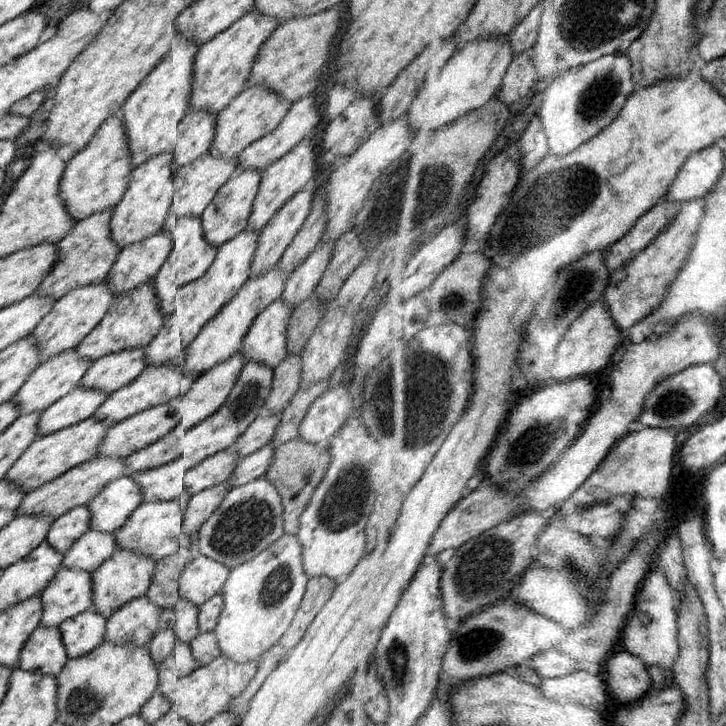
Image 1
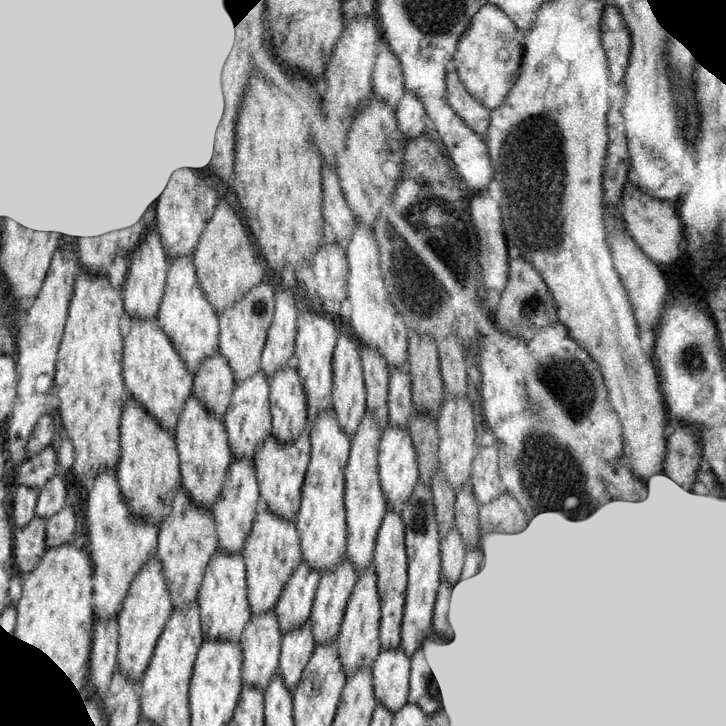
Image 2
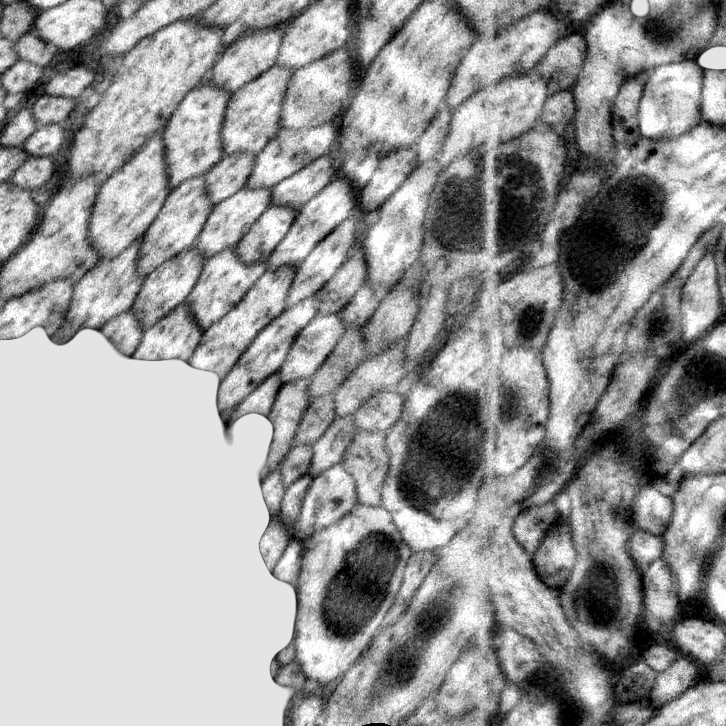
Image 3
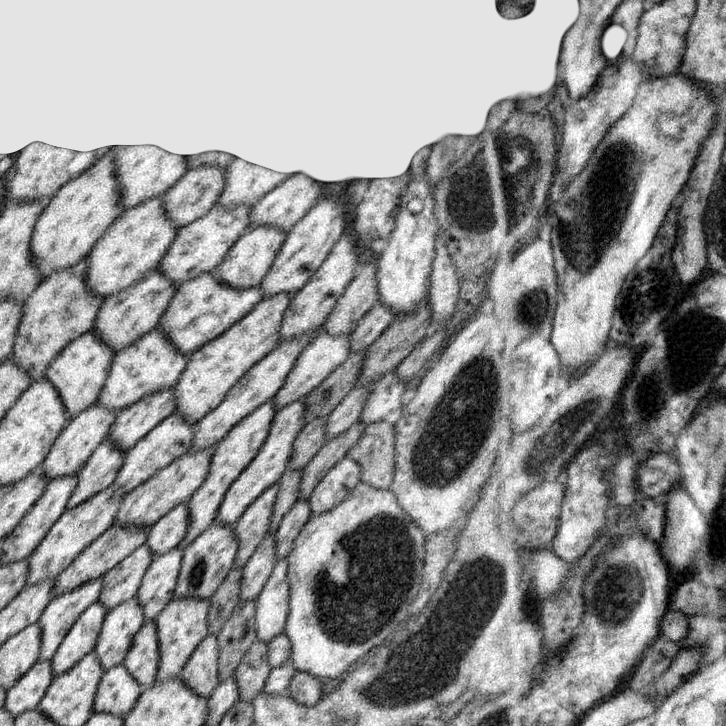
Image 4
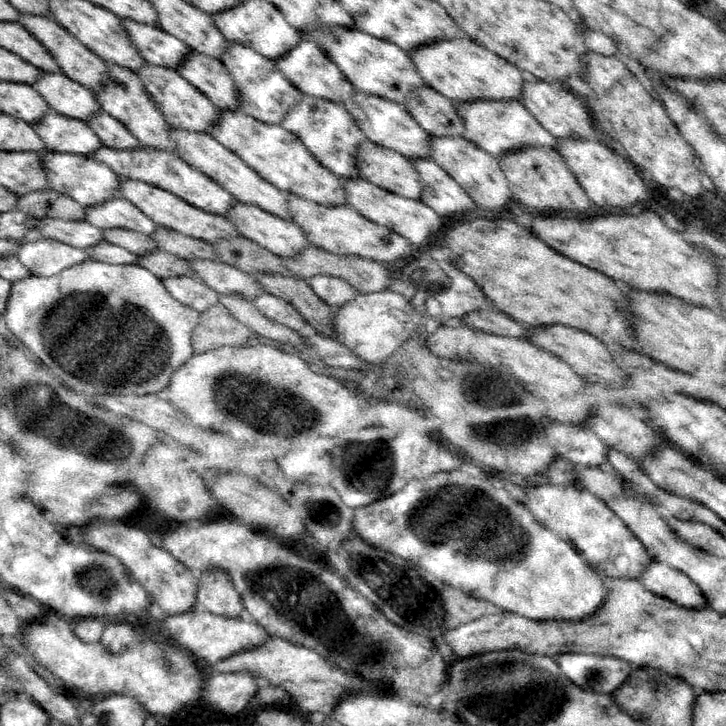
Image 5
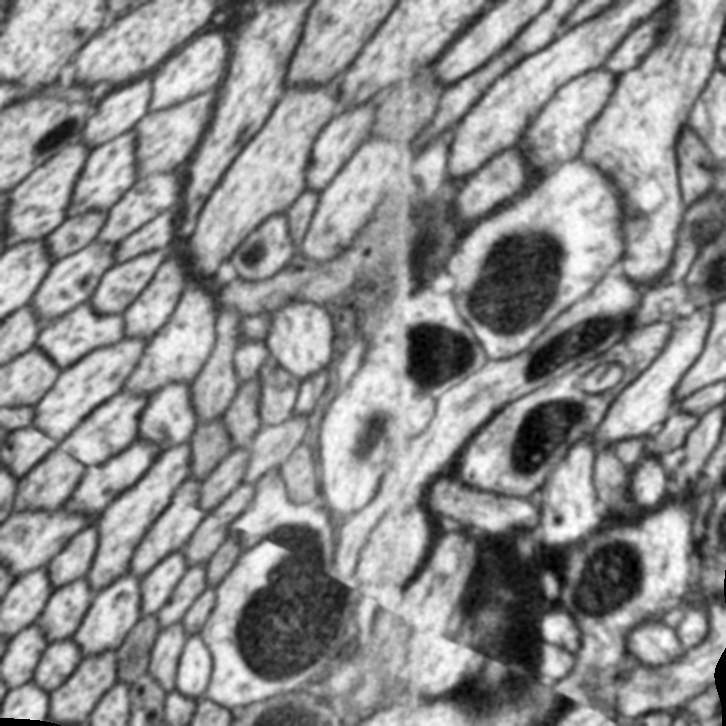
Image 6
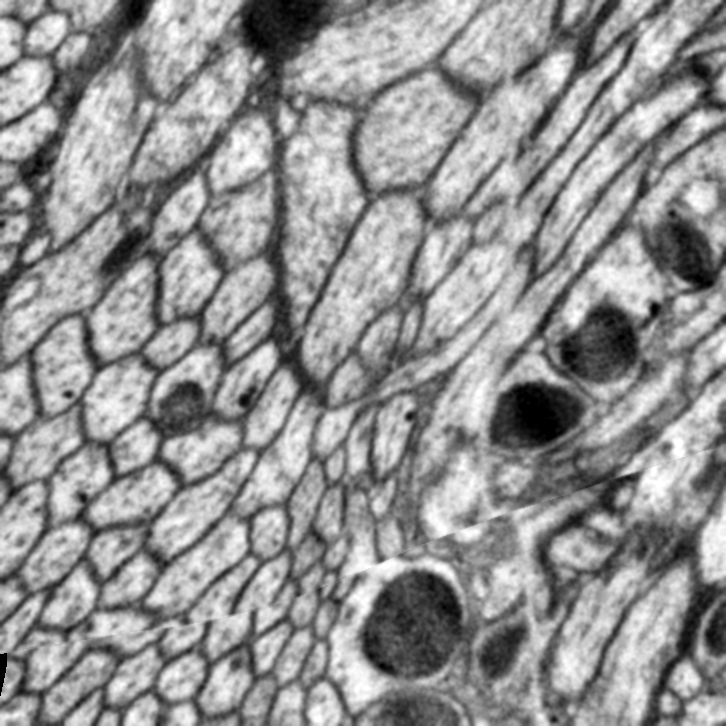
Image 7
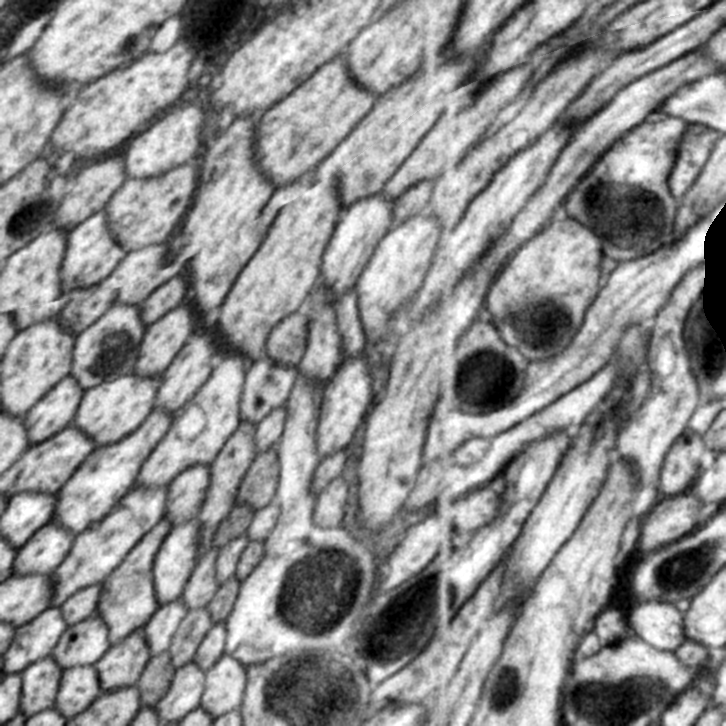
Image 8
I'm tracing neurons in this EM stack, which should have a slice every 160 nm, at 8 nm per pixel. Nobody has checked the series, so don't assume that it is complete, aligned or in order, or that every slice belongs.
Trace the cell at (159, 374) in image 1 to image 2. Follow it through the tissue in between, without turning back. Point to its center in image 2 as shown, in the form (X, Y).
(336, 587)

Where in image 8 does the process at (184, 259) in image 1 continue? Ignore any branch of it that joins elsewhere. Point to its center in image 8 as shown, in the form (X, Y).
(111, 412)

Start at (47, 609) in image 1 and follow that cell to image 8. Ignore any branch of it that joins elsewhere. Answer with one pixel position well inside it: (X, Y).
(39, 683)

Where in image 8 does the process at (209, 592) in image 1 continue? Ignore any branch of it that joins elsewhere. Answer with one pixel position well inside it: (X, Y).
(224, 686)

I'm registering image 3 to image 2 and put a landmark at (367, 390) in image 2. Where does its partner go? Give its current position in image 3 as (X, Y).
(354, 256)

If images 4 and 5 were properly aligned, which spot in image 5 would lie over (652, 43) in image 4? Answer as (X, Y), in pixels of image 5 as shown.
(645, 561)

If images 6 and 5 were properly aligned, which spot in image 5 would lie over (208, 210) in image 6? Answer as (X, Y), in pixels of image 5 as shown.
(459, 226)

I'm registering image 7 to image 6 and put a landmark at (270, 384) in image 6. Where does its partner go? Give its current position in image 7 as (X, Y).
(357, 463)

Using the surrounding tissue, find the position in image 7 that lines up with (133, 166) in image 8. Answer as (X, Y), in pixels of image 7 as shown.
(206, 203)

